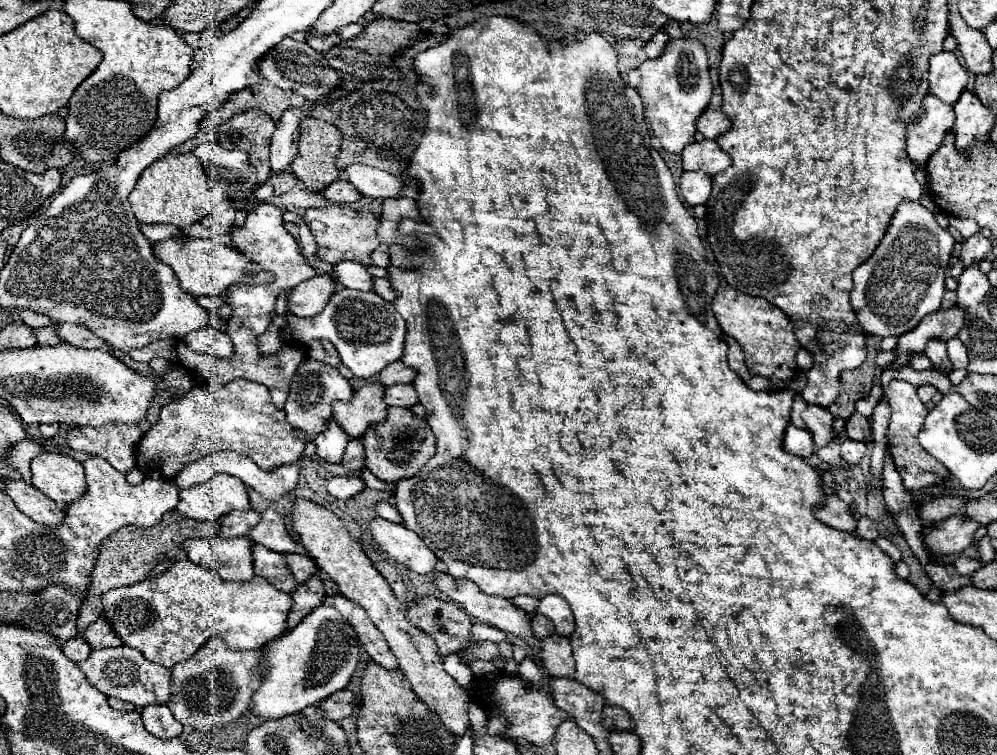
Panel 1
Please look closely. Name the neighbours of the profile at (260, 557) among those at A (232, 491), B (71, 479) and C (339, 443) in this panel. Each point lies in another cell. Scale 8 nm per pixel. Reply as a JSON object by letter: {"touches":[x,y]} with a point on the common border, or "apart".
{"A":"apart","B":"apart","C":"apart"}

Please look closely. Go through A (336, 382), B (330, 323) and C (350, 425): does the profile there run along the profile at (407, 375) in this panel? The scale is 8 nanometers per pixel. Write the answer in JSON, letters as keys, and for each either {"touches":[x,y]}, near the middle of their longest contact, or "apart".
{"A":"apart","B":{"touches":[386,365]},"C":{"touches":[379,382]}}

